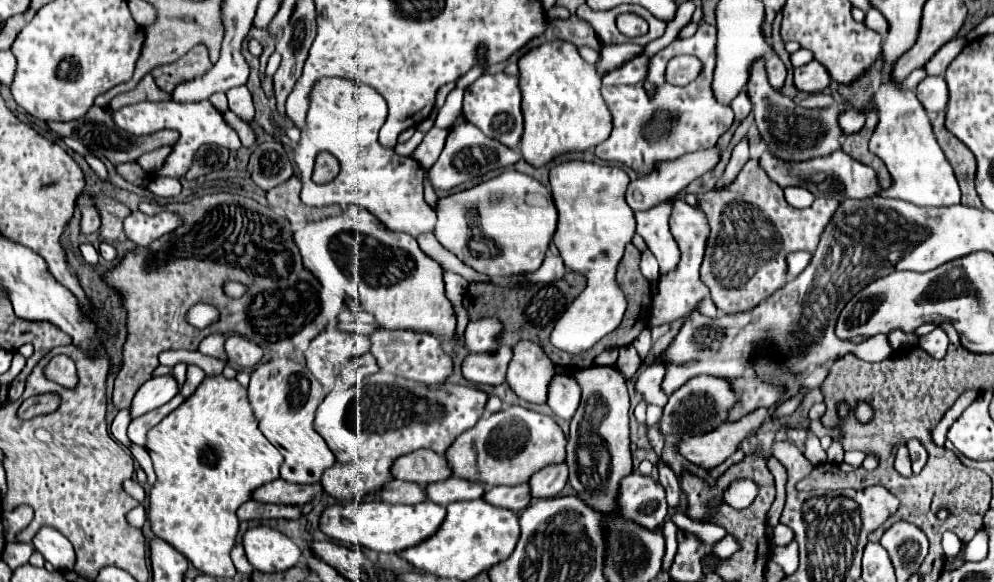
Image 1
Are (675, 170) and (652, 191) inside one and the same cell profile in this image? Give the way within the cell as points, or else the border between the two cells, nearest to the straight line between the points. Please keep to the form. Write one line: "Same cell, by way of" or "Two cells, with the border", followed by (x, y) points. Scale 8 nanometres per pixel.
Same cell, by way of (660, 184)

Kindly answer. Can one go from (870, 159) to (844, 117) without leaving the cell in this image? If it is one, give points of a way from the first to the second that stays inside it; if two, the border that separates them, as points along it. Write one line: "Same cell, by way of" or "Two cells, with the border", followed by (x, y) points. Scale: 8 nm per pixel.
Two cells, with the border (844, 136), (861, 130), (861, 128), (865, 126), (865, 118), (867, 118), (867, 113)

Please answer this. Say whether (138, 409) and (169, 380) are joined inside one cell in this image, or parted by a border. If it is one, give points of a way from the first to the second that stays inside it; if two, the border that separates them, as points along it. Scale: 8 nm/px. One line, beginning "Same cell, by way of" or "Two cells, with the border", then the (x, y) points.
Same cell, by way of (156, 401)

